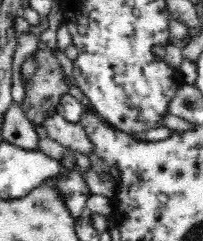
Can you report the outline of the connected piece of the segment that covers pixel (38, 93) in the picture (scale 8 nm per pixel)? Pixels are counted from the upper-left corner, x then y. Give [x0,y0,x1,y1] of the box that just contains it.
[21,41,69,125]

